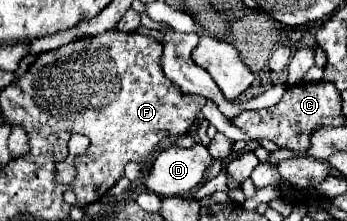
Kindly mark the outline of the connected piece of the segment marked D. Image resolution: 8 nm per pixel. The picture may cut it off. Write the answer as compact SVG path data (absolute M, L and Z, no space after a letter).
M196 143L190 149L164 149L152 165L146 187L160 197L182 195L184 191L190 191L204 181L210 165L212 155L202 143Z

